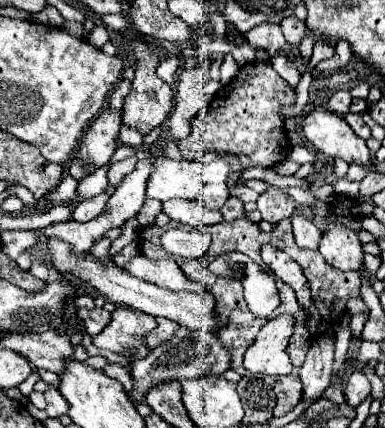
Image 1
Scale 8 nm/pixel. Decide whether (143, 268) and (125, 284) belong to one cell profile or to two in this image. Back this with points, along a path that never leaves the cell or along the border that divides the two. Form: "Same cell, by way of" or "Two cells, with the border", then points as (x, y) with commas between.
Two cells, with the border (123, 268), (129, 275), (133, 275), (133, 277), (143, 281), (148, 281), (161, 289), (174, 292), (190, 291), (198, 294), (208, 292)

